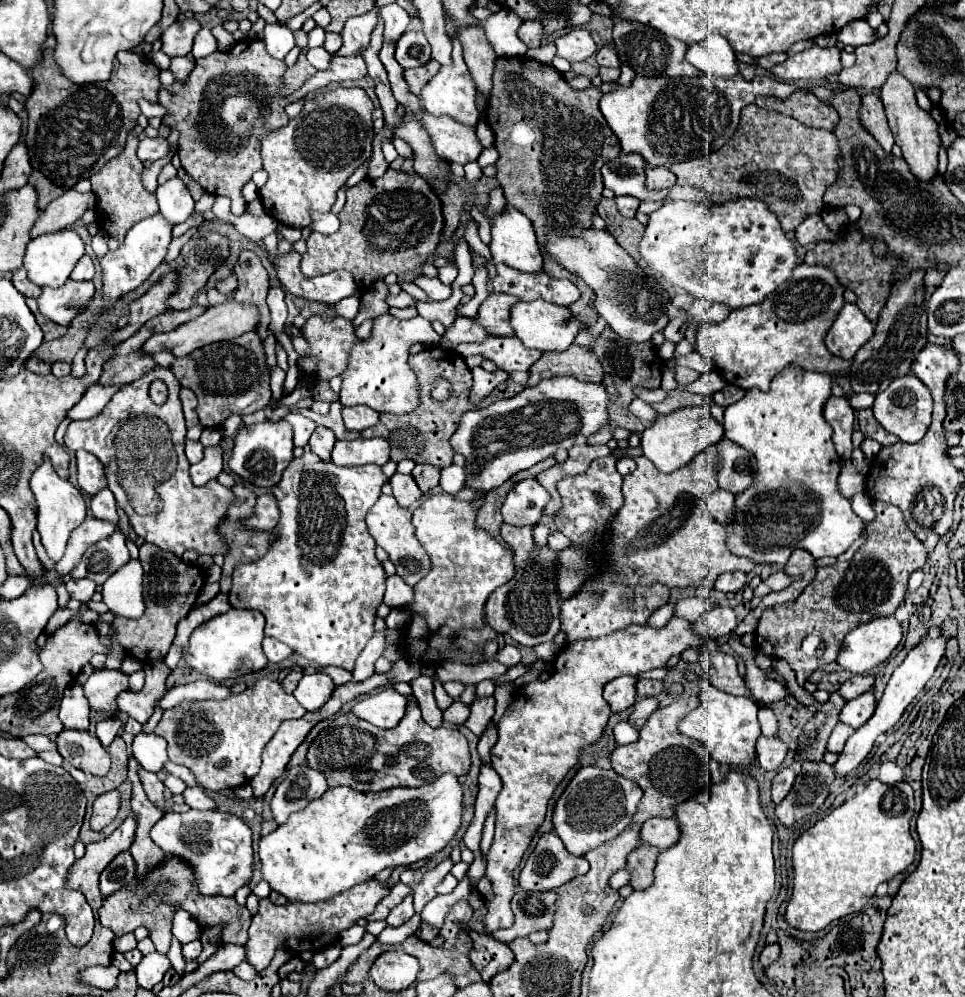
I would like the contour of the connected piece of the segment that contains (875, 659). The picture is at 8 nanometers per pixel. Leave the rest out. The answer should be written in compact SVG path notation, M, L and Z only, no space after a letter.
M895 616L875 618L861 624L849 632L849 636L845 636L837 664L851 674L867 674L891 656L901 642L901 636L901 624L895 620Z

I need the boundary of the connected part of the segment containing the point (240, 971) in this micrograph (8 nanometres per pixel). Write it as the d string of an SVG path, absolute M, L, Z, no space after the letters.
M243 960L239 966L235 966L233 972L235 972L239 978L243 978L243 980L253 980L253 978L257 976L257 970L255 970L247 960Z

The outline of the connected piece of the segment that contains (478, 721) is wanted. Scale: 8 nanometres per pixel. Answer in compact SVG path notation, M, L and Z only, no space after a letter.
M487 696L487 698L477 698L473 704L471 704L471 714L469 718L465 720L465 726L475 734L475 736L481 736L487 728L487 724L491 722L495 714L495 698L493 696Z

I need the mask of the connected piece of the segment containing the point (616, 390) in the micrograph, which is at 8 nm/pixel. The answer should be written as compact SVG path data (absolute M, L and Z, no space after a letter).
M605 326L605 330L601 332L601 336L595 340L595 344L591 346L591 352L599 358L605 378L603 378L603 386L609 394L609 422L605 424L605 428L597 430L593 436L587 438L587 444L607 444L611 440L611 432L619 426L625 428L629 432L643 432L645 424L635 418L629 412L629 404L635 398L633 396L633 386L645 386L645 388L659 388L661 384L661 370L663 370L663 360L659 358L655 346L651 344L651 340L641 342L641 344L633 344L629 340L623 340L621 336L617 336L609 326Z

